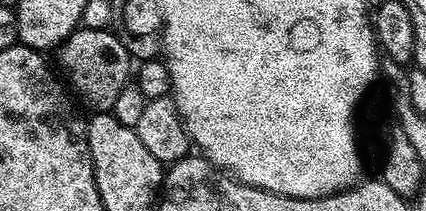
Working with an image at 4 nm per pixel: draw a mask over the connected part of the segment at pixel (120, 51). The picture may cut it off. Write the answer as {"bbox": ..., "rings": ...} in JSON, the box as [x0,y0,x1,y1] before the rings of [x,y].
{"bbox":[58,29,134,112],"rings":[[[111,29],[77,30],[58,47],[60,66],[64,69],[63,77],[68,77],[67,85],[74,91],[75,97],[85,102],[96,112],[111,112],[114,100],[118,100],[118,92],[129,85],[130,75],[134,70],[134,59],[125,48],[119,37],[112,35]]]}

